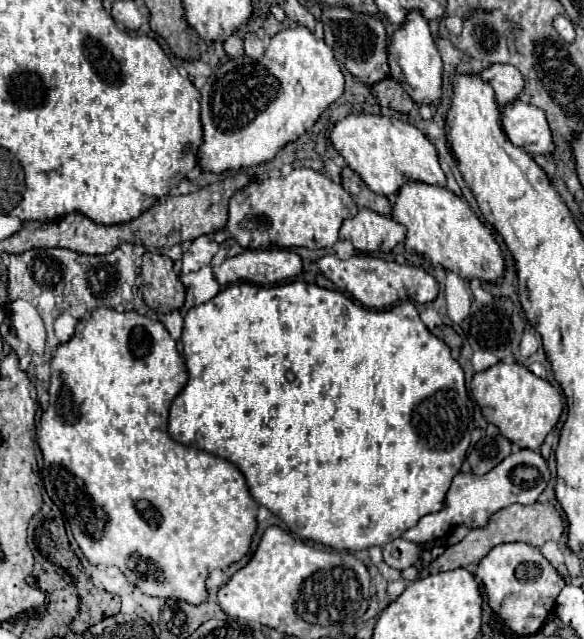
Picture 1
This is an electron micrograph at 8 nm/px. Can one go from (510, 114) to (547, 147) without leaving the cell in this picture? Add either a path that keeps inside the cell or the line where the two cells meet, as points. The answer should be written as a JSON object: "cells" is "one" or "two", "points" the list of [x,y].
{"cells":"one","points":[[543,125]]}

